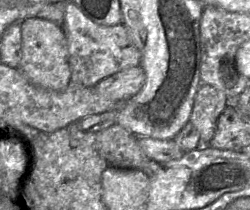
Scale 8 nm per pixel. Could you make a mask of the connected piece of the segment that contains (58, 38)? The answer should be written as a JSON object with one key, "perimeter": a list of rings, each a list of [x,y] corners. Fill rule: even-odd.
{"perimeter":[[[27,17],[20,25],[22,57],[18,69],[34,85],[53,91],[65,90],[71,84],[71,69],[63,25],[36,17]]]}

